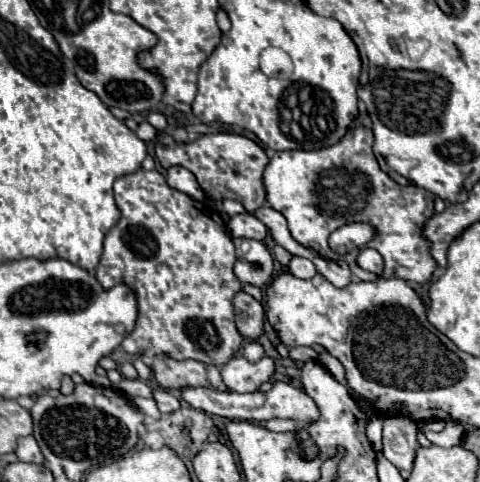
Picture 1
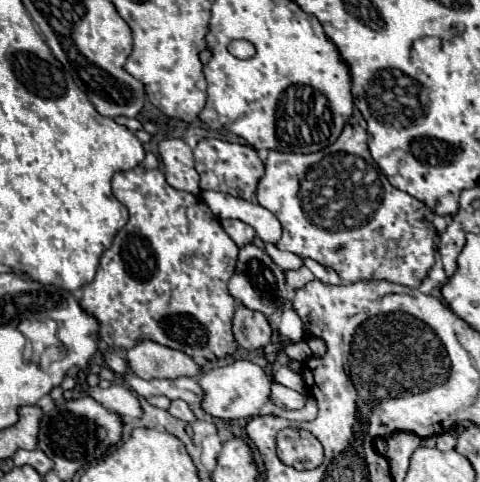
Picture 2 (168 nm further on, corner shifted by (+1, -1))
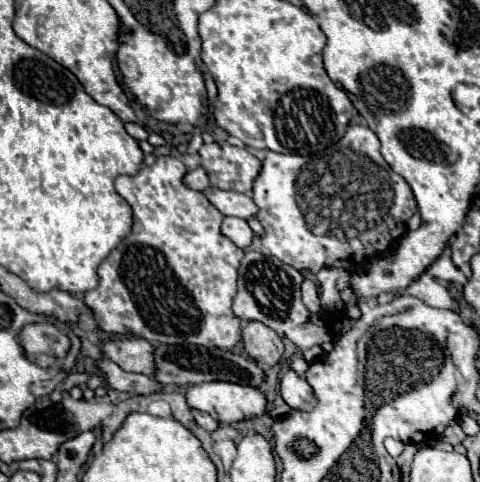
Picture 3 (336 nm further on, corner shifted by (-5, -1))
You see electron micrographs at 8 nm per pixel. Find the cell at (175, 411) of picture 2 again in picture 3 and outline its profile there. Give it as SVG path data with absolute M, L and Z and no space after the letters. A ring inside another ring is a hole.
M193 411L193 415L195 415L195 421L205 429L205 431L209 431L209 433L213 433L217 427L219 427L219 421L215 421L211 415L207 415L207 413L201 413L201 411Z

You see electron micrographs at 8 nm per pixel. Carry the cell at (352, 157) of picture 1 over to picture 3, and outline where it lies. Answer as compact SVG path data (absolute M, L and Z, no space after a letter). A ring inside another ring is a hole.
M349 125L347 133L343 135L343 139L335 145L331 145L327 149L327 153L323 153L321 157L301 157L301 155L281 155L281 153L267 153L263 165L261 165L261 171L253 183L253 201L257 205L257 213L255 213L255 219L263 225L263 237L259 237L263 249L279 259L283 259L285 263L293 265L295 269L307 269L311 273L317 273L321 267L341 267L341 269L347 269L347 271L355 271L359 269L369 257L377 257L381 253L385 253L391 243L397 243L401 239L401 235L405 233L405 221L413 215L417 203L415 203L415 197L411 193L411 187L407 185L407 181L397 175L395 171L391 171L391 167L385 163L385 159L381 157L379 153L379 139L377 135L365 127L365 125Z

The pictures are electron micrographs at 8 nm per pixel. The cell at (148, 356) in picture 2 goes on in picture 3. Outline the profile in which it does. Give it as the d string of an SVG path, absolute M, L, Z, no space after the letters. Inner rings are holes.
M141 337L103 341L101 351L105 359L117 363L123 371L151 375L155 369L153 345Z

